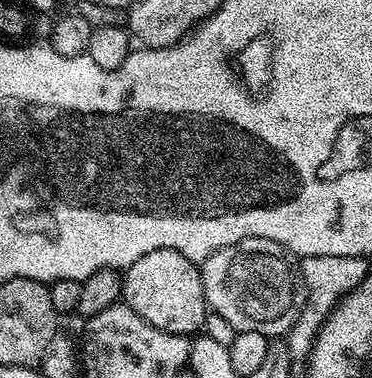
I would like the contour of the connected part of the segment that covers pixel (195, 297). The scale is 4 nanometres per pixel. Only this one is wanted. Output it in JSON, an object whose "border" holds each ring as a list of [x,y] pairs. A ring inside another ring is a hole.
{"border":[[[155,249],[124,268],[121,293],[125,306],[130,307],[143,321],[172,335],[192,336],[203,328],[207,304],[201,280],[201,269],[183,253],[171,249]]]}

